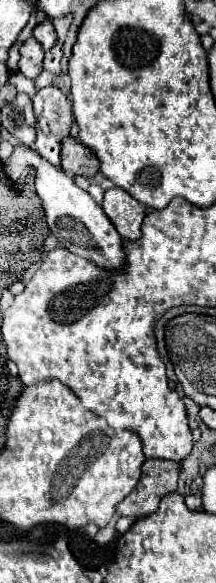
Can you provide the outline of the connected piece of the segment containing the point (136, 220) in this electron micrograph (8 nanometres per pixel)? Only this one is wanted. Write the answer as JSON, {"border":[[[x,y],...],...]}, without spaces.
{"border":[[[120,187],[108,189],[104,193],[102,209],[124,239],[136,241],[138,237],[142,237],[140,227],[146,217],[146,209],[126,191],[122,191]]]}

